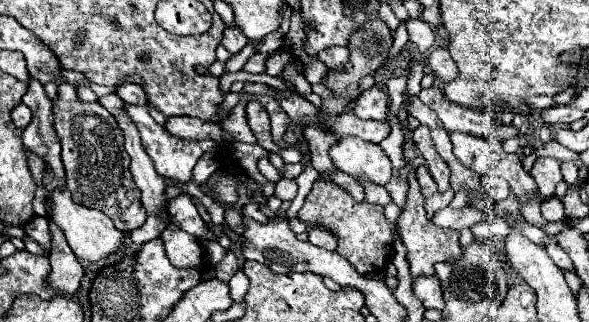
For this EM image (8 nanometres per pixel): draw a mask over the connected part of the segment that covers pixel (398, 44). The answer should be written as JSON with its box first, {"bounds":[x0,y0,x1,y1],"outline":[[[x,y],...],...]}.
{"bounds":[390,22,408,58],"outline":[[[400,22],[400,26],[396,28],[394,32],[394,44],[392,44],[392,50],[390,50],[390,58],[398,56],[400,48],[408,42],[408,30],[406,30],[406,22]]]}

